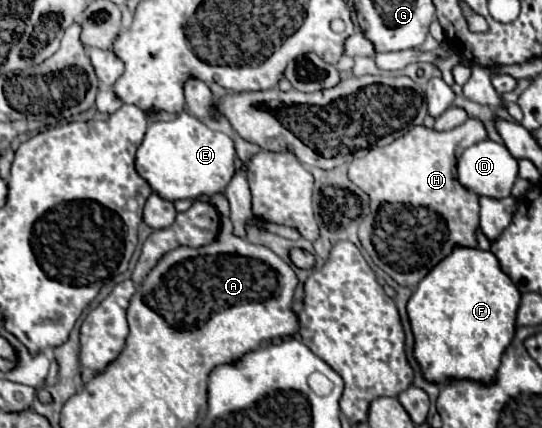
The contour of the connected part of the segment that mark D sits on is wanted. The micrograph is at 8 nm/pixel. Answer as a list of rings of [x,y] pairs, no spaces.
[[[482,140],[470,148],[466,148],[458,160],[458,180],[462,186],[470,188],[478,196],[490,196],[490,198],[504,198],[510,196],[512,184],[518,178],[518,160],[506,152],[506,146],[502,142],[494,140]]]

